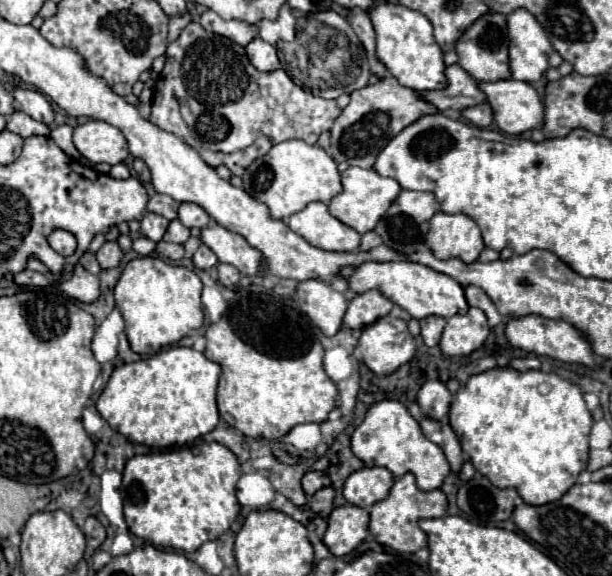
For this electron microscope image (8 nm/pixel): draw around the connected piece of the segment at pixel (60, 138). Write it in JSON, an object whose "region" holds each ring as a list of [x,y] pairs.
{"region":[[[59,125],[59,127],[51,129],[51,133],[49,133],[49,137],[53,137],[53,139],[57,141],[57,145],[59,145],[69,157],[73,157],[73,159],[81,159],[79,151],[77,151],[75,145],[73,145],[71,135],[73,135],[73,127],[69,127],[69,125]]]}

